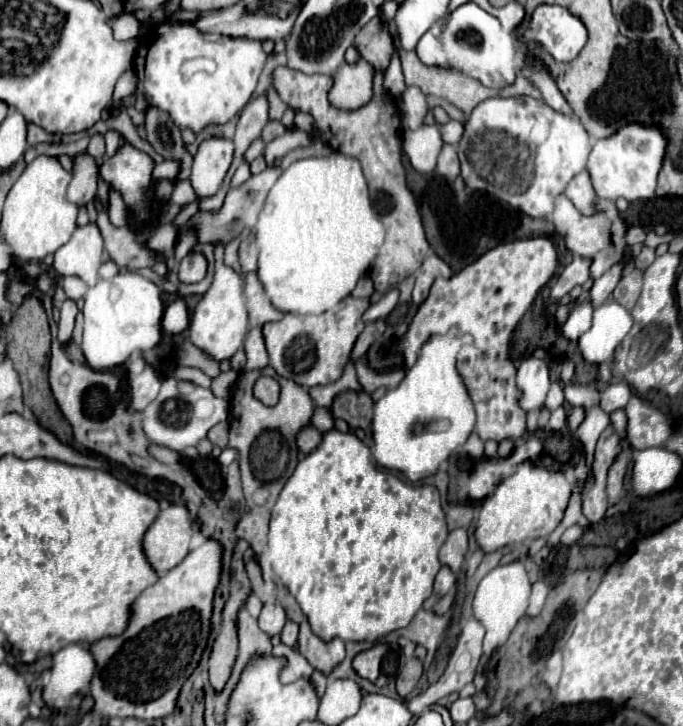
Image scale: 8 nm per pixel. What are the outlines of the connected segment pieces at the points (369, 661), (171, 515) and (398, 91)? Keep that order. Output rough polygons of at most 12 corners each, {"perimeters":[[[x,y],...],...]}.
{"perimeters":[[[385,644],[355,656],[355,672],[375,682],[381,674]],[[179,504],[161,512],[143,536],[143,554],[157,574],[175,568],[195,532]],[[395,52],[383,88],[401,96],[405,92],[399,54]]]}

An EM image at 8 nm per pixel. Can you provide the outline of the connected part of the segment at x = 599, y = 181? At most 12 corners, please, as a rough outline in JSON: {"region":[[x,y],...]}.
{"region":[[625,124],[587,162],[599,198],[655,198],[667,140]]}

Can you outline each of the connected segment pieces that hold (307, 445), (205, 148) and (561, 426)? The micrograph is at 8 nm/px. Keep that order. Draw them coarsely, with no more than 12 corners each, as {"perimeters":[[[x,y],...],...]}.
{"perimeters":[[[305,426],[297,434],[297,448],[313,452],[321,442],[315,426]],[[207,138],[193,156],[197,196],[213,196],[233,160],[233,140]],[[565,408],[551,412],[549,428],[565,430],[567,412]]]}

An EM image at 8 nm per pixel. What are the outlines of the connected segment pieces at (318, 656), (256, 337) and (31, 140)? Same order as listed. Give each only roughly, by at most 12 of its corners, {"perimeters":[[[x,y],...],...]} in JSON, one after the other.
{"perimeters":[[[299,624],[299,652],[323,674],[343,658],[339,638],[323,642]],[[261,326],[245,338],[247,370],[269,364]],[[27,124],[27,144],[55,142],[57,136],[47,134],[41,126]]]}

